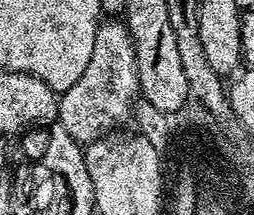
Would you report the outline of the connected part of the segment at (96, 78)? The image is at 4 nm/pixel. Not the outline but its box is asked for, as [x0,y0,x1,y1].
[58,19,140,143]

